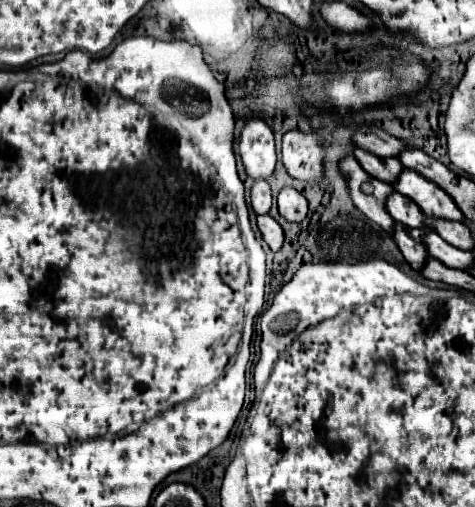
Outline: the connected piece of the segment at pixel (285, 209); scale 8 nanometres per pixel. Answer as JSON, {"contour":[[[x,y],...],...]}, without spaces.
{"contour":[[[284,187],[278,195],[278,209],[286,221],[300,223],[308,213],[308,201],[292,187]]]}

